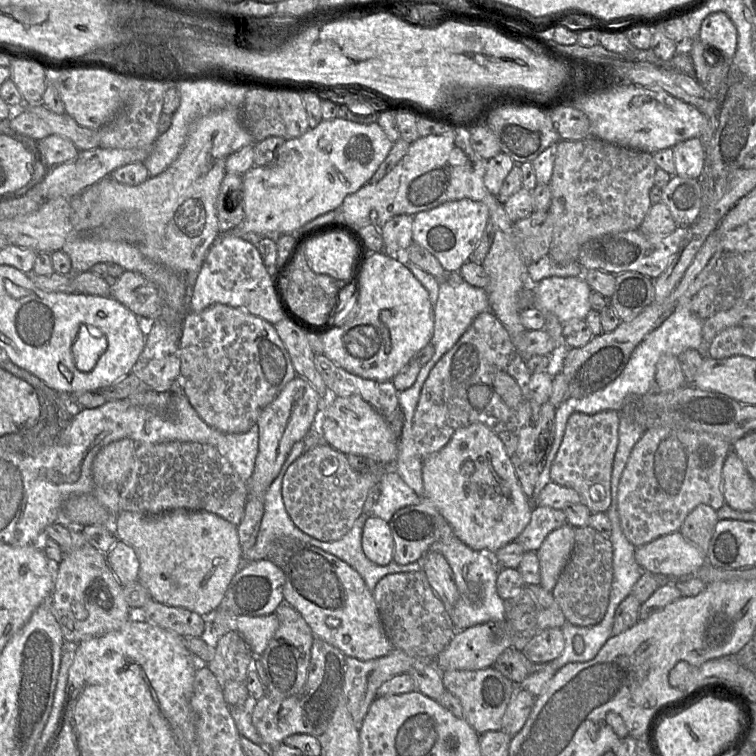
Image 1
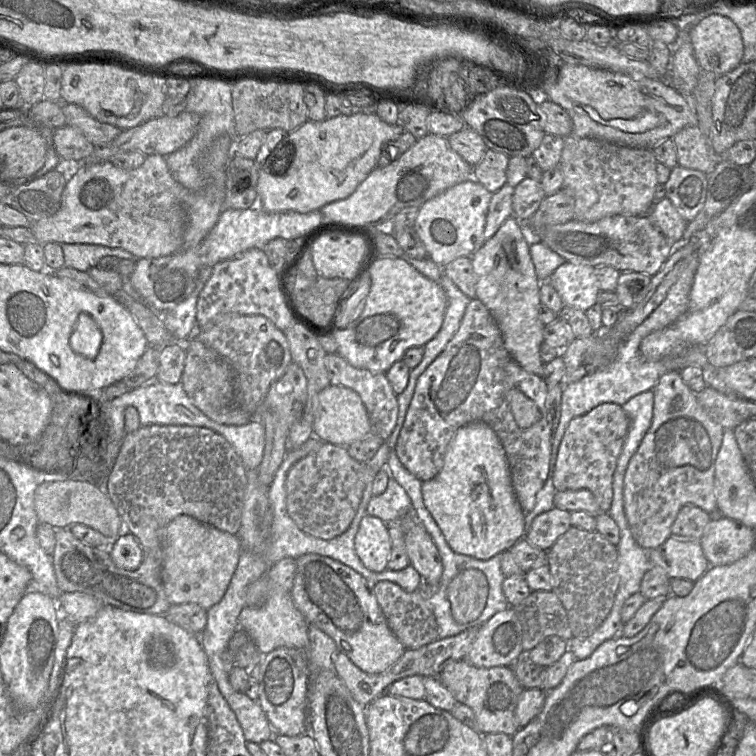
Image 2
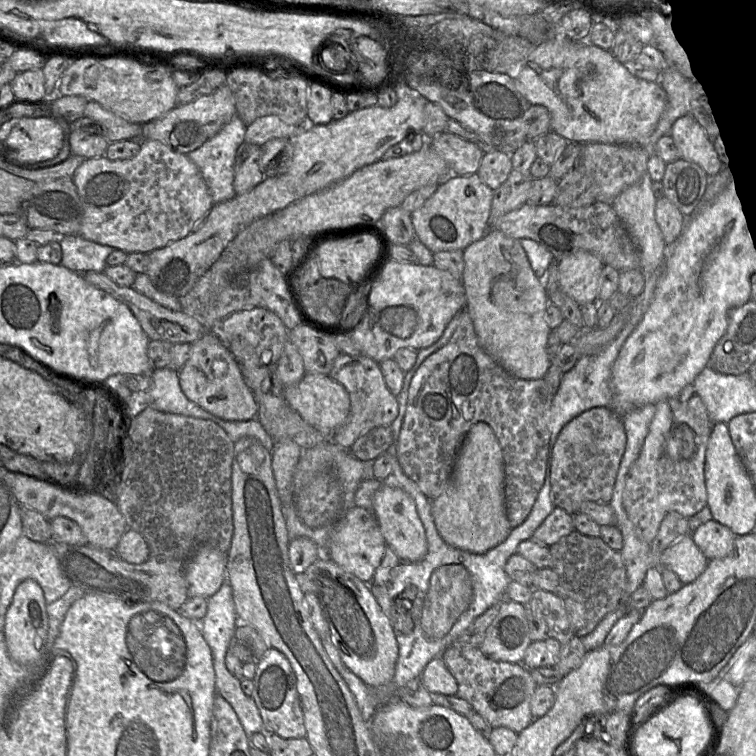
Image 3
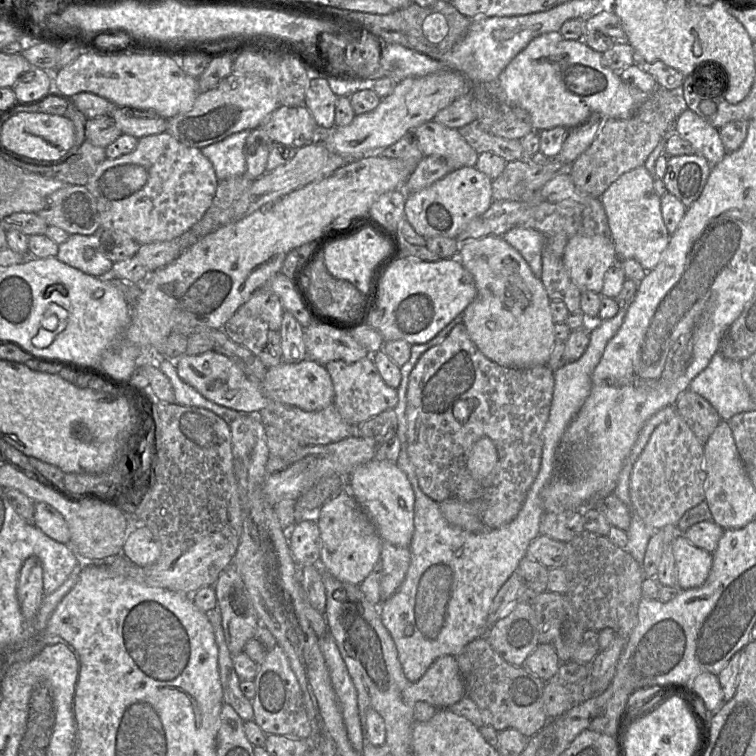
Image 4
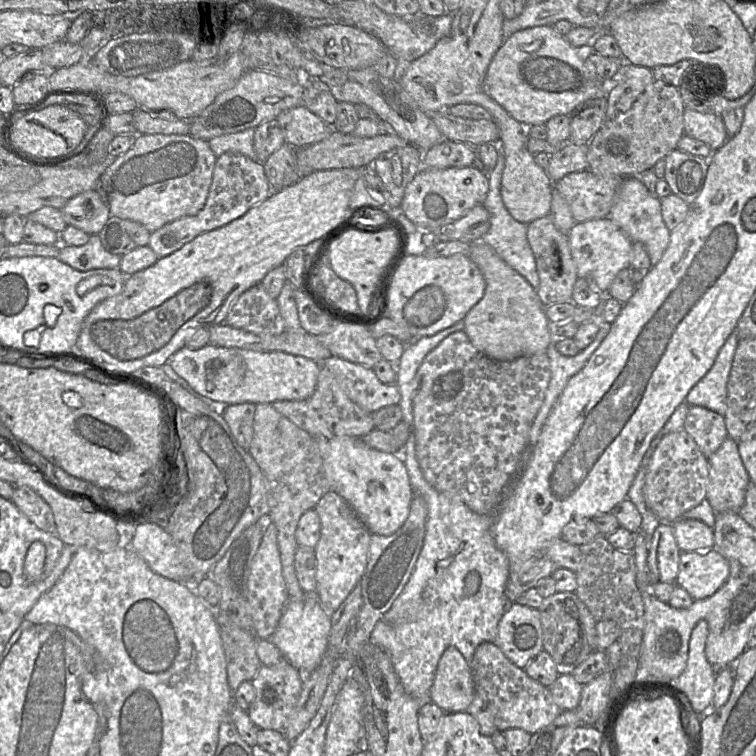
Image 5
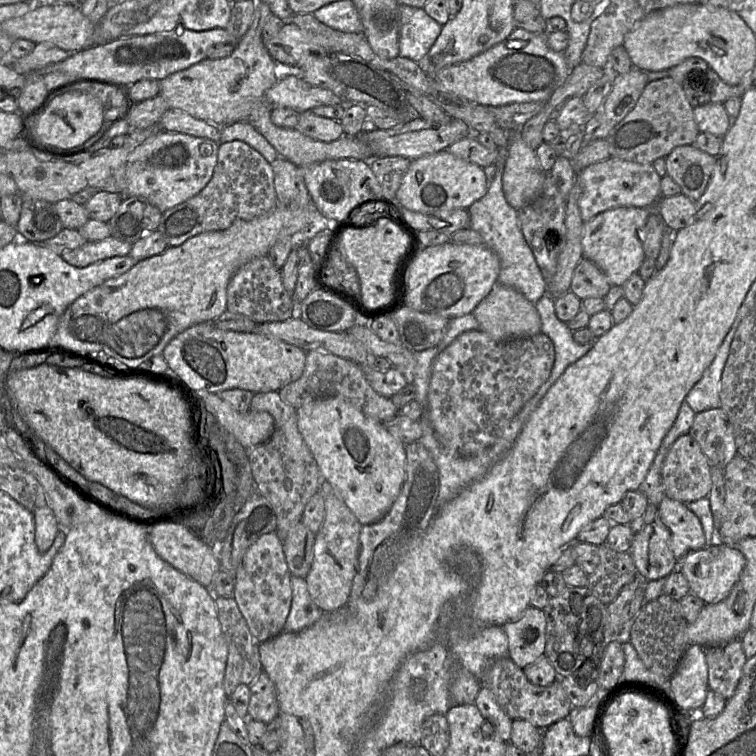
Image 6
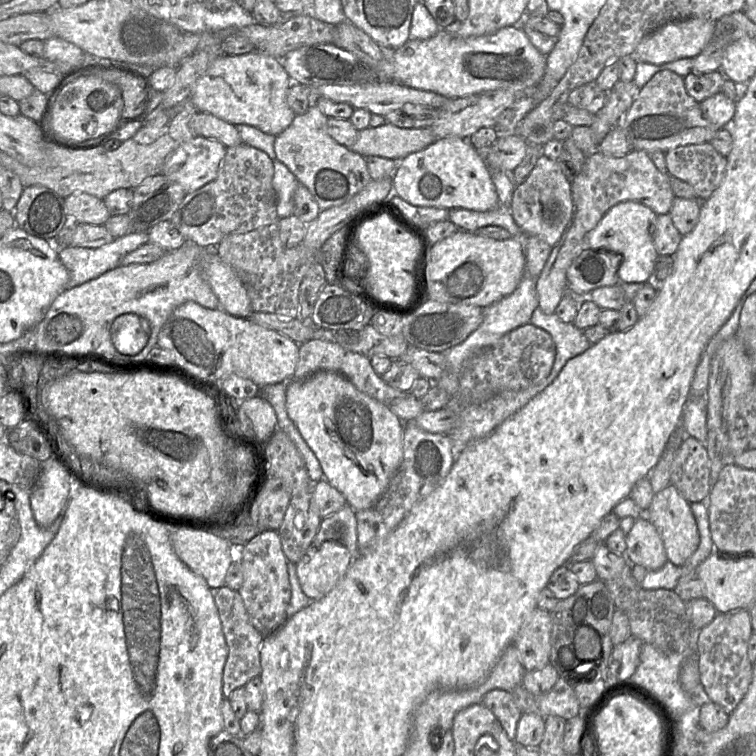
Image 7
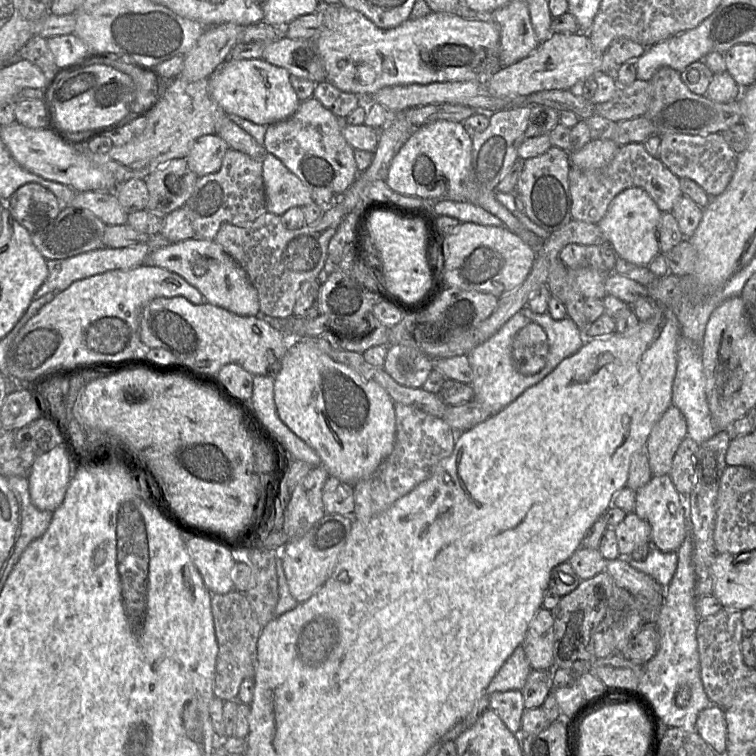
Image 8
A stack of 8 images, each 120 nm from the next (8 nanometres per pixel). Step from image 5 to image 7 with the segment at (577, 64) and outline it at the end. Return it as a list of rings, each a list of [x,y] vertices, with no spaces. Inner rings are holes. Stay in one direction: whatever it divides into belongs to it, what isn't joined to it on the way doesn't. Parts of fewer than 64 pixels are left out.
[[[521,25],[508,26],[483,36],[468,38],[456,37],[440,29],[427,40],[408,40],[396,49],[381,48],[384,59],[374,70],[380,81],[394,81],[404,86],[432,91],[448,99],[461,98],[472,94],[505,89],[520,91],[537,85],[546,71],[546,56],[541,54],[530,42]]]

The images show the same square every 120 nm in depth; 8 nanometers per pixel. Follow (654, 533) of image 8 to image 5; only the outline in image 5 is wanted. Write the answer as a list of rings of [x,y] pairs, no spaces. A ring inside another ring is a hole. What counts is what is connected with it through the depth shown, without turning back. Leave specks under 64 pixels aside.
[[[680,518],[672,526],[681,552],[703,551],[715,547],[714,529],[701,520]]]

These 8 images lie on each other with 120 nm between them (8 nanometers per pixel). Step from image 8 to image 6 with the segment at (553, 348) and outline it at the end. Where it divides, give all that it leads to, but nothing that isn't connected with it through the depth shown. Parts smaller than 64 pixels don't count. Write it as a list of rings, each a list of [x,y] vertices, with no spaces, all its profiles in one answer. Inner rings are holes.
[[[545,294],[534,304],[541,319],[541,332],[551,339],[555,348],[554,365],[548,382],[545,383],[548,386],[541,399],[564,371],[585,356],[593,346],[593,343],[581,345],[574,341],[573,332],[556,316],[554,302],[554,298]]]

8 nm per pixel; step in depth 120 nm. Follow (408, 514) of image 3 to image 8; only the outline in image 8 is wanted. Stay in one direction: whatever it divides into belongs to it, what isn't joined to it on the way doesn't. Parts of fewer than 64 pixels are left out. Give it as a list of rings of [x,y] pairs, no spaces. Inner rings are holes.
[[[289,340],[274,379],[274,401],[280,419],[316,451],[329,476],[354,486],[369,477],[393,451],[396,435],[394,401],[375,381],[365,379],[315,346],[298,340]]]

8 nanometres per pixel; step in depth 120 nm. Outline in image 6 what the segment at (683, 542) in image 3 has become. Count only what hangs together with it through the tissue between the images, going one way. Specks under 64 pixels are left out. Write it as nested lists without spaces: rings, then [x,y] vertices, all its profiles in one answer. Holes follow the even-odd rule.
[[[716,540],[713,544],[688,553],[679,562],[678,569],[687,579],[691,594],[696,595],[706,604],[716,604],[729,595],[745,565],[746,559],[738,549]]]

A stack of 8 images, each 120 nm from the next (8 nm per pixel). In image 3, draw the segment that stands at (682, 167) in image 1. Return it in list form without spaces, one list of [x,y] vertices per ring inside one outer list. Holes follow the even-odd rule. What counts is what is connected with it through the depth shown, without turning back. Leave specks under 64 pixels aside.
[[[689,114],[680,117],[669,133],[681,158],[701,166],[709,177],[716,177],[726,169],[715,148],[715,139]]]

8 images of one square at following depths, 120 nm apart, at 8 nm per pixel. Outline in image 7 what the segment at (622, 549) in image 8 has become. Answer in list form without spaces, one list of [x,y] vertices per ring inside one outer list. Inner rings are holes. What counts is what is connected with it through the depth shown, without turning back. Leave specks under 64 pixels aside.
[[[644,514],[628,526],[621,520],[621,528],[626,533],[625,556],[631,565],[655,571],[668,561],[662,538]]]

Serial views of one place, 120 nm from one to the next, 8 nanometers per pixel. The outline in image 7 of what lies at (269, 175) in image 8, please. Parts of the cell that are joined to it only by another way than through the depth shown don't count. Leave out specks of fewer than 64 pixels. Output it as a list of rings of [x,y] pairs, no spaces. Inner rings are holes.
[[[277,158],[273,160],[273,165],[273,188],[276,192],[276,208],[280,219],[294,215],[293,194],[300,182]]]

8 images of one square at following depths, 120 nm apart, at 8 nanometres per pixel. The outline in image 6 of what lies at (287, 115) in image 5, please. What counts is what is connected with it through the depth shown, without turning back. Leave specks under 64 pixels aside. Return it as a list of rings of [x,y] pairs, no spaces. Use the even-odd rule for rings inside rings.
[[[312,110],[299,113],[296,128],[306,136],[323,142],[335,141],[344,133],[340,121],[316,115]]]

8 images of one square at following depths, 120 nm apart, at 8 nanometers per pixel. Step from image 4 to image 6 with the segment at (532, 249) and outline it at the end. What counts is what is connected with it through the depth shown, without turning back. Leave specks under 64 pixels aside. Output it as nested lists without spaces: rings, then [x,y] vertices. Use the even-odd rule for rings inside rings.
[[[507,147],[499,149],[496,163],[483,168],[488,181],[486,194],[474,202],[467,211],[470,217],[469,228],[478,232],[487,247],[493,250],[500,260],[498,282],[514,288],[535,304],[546,294],[546,282],[536,259],[521,232],[517,211],[512,208],[504,195],[502,175],[507,158]]]

